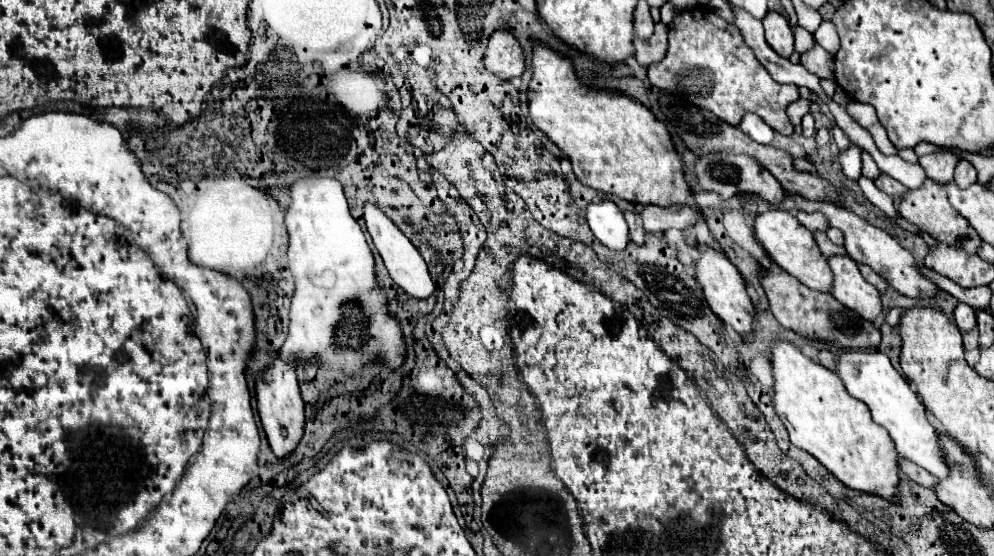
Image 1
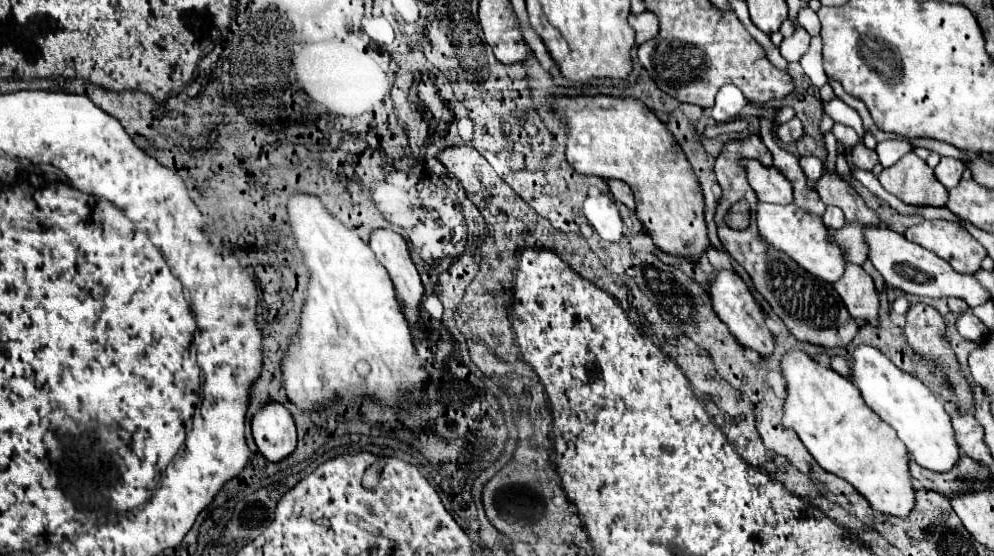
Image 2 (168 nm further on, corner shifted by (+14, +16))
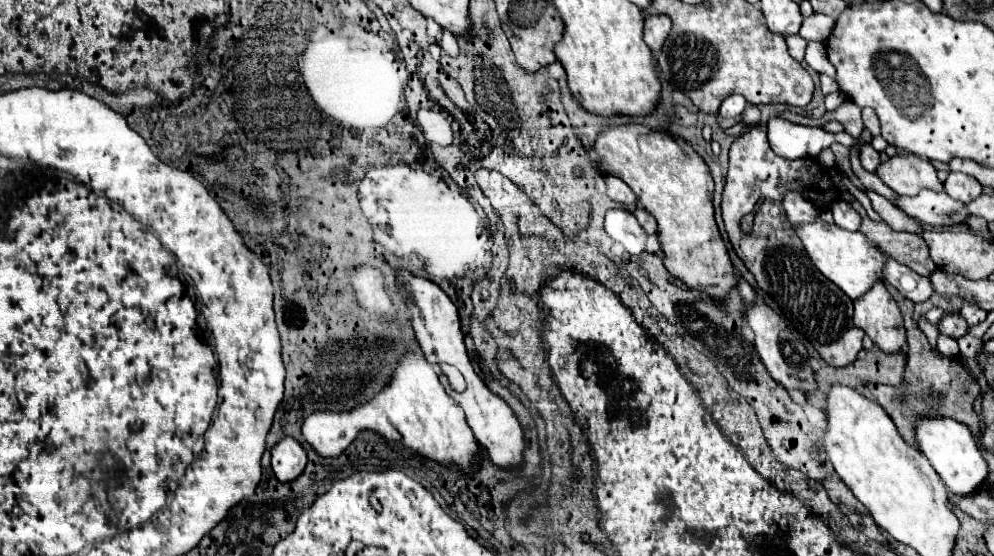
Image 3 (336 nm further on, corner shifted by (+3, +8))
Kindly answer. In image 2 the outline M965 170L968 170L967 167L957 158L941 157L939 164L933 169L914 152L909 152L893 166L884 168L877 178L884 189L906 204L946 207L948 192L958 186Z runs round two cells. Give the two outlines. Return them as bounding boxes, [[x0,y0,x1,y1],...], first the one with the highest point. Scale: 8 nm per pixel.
[[877,152,949,207],[933,157,968,191]]

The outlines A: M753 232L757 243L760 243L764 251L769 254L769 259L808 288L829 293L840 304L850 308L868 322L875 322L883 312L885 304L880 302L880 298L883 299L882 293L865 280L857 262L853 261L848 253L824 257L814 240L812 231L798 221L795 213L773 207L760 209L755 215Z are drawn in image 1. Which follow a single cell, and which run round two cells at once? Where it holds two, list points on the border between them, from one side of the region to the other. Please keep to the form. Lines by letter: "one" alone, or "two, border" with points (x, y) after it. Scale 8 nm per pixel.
A: two, border (825, 257), (832, 272), (829, 292)

